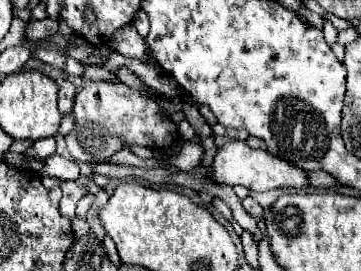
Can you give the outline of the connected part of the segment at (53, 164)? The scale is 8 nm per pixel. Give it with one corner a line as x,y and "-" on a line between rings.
52,154
46,158
46,164
40,170
40,176
52,176
58,180
76,180
80,176
78,164
60,156
60,154

